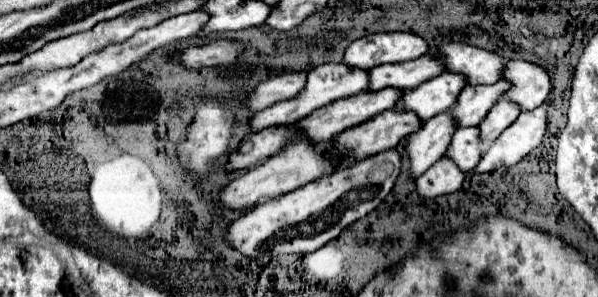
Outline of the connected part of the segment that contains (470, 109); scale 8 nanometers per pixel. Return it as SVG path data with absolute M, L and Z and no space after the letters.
M499 80L497 84L485 86L465 86L457 98L457 104L453 106L451 114L457 118L459 126L479 126L481 120L487 116L489 108L501 98L501 92L505 92L509 84L505 80Z

